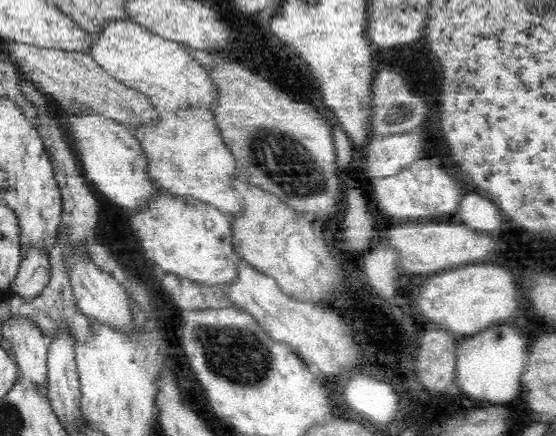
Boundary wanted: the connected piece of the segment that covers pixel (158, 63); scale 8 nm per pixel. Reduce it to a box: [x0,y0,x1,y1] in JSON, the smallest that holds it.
[91,19,220,114]

